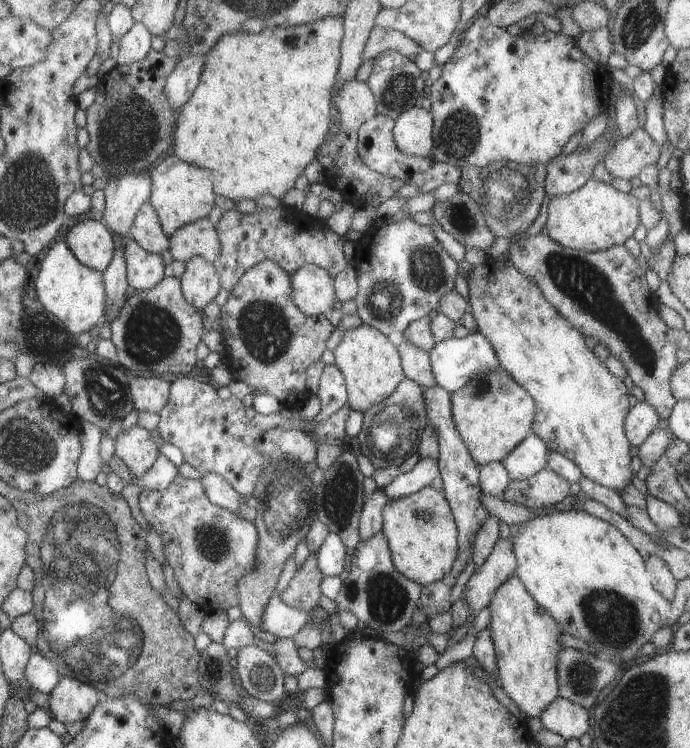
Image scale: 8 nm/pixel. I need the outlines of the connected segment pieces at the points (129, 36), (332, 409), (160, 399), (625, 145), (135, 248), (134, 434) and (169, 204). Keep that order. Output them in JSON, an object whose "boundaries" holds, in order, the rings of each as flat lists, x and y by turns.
{"boundaries":[[[136,21,120,39,118,65,128,65,142,60,151,50,151,38,150,30,142,22]],[[336,364,324,367,318,386,317,396,321,402,321,410,313,419,315,424,328,420,348,402,346,379]],[[159,376,132,377,128,381,130,399,136,410,159,413,170,398,171,383]],[[638,127,630,137,623,138,604,156,604,166,613,178,631,180,643,168,656,164,660,158,659,145,643,128]],[[134,238,124,247,128,284,136,291,154,288,166,276,166,262,160,253,149,253]],[[134,424,127,430,120,431,114,442,115,454,124,461,128,470,136,478,144,476,155,463,158,448,152,442,146,428]],[[169,153,160,164,155,165,149,172,152,181,152,192,148,200,158,210,159,220,163,230,170,237,180,227,195,220,208,217,214,208,216,191,214,190,215,174,206,168,198,168,194,164,180,160,180,157]]]}

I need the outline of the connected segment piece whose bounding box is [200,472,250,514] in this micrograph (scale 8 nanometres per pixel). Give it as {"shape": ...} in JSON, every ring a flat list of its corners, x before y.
{"shape":[[206,472,200,480,204,484,204,490,206,490,206,496,210,499,210,502,218,506,228,508,228,510,239,514,242,506,250,504,250,497,244,504,240,502,240,498,243,496,238,494,221,474]]}

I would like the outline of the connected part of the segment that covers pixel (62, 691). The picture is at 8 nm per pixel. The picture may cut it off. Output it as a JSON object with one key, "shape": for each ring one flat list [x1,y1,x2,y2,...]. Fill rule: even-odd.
{"shape":[[70,676,59,678,56,688,49,694,49,708,54,719,62,724,84,722,105,697,91,684,82,684]]}

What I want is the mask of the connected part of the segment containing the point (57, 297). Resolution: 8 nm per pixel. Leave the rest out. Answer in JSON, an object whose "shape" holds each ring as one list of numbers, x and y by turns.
{"shape":[[62,239,52,245,42,255,38,276,34,286,36,294,43,307,59,318,72,334,82,334,102,322,107,311,107,292,104,292,105,280,102,280,102,271,88,268,72,252,71,247]]}

